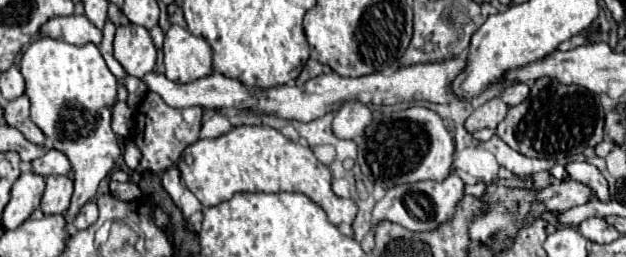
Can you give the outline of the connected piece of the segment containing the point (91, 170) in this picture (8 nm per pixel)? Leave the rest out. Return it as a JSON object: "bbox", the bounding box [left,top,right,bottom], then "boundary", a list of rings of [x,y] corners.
{"bbox":[19,37,121,225],"boundary":[[[39,37],[23,51],[19,69],[25,77],[25,95],[31,101],[31,121],[45,133],[49,147],[67,155],[73,167],[75,191],[65,211],[67,225],[97,193],[97,183],[115,167],[121,149],[111,129],[111,107],[117,99],[117,79],[105,65],[97,45],[69,45],[61,39]]]}

